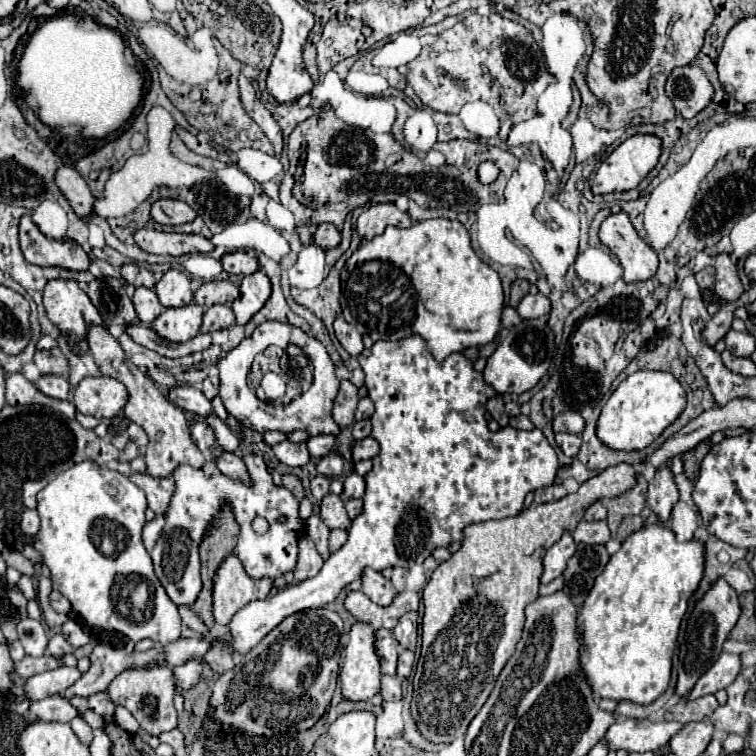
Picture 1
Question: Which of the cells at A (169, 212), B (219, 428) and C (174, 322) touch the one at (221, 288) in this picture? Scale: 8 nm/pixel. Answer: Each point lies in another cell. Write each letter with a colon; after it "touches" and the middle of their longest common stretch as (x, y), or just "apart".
A: apart
B: apart
C: touches (198, 304)

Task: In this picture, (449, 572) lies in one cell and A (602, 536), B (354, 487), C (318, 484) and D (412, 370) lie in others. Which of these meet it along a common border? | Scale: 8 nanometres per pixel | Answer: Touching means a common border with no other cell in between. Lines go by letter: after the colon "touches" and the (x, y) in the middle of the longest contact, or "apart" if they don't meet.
A: touches (576, 526)
B: apart
C: apart
D: touches (488, 520)

